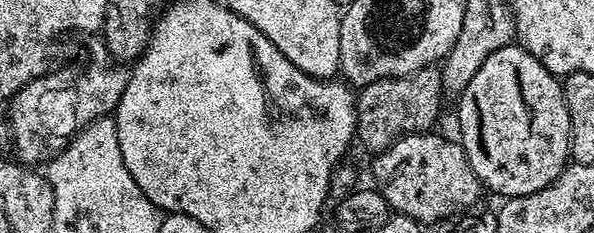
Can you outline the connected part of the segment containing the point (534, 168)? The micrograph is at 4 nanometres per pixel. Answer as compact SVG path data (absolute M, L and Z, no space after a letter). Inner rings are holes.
M512 43L503 50L495 50L495 54L491 54L491 58L487 58L487 62L483 62L483 66L479 66L479 74L475 74L475 78L471 78L471 82L459 93L458 100L461 100L457 104L457 124L461 127L459 143L465 149L467 158L471 162L471 170L475 170L475 174L481 179L482 185L488 191L490 188L491 191L498 192L501 198L526 196L527 194L535 194L535 190L543 190L548 184L561 177L561 172L571 160L569 155L569 115L565 105L565 89L562 81L552 72L548 72L526 48Z

